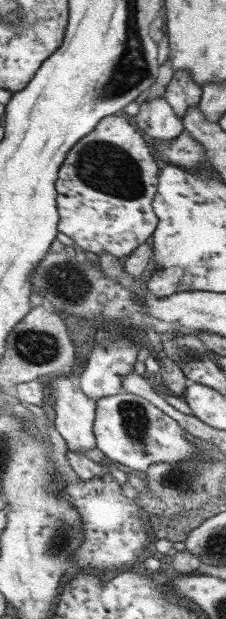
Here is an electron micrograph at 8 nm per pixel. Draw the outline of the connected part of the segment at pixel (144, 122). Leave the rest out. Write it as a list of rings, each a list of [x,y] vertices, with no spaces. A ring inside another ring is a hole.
[[[164,96],[142,103],[134,119],[152,141],[172,141],[186,130],[184,120],[178,118]]]

